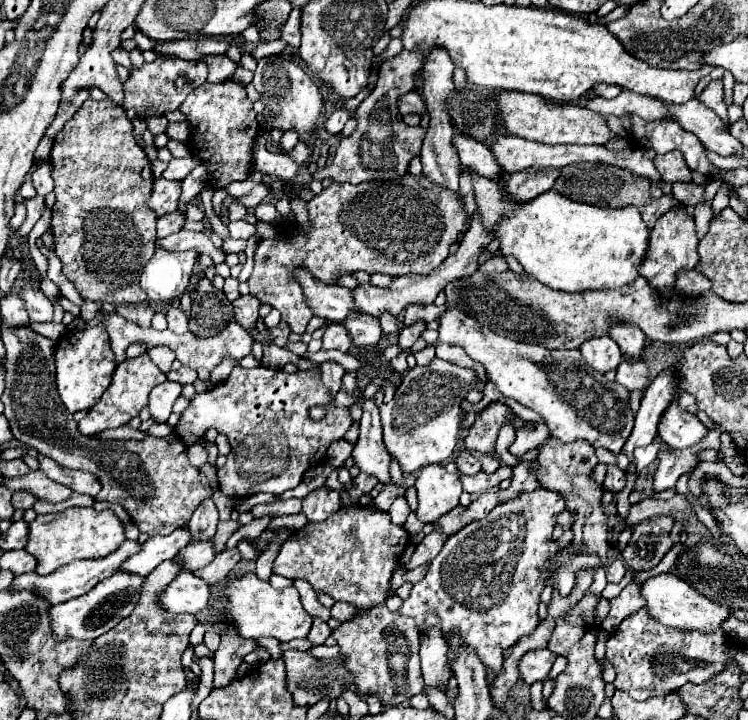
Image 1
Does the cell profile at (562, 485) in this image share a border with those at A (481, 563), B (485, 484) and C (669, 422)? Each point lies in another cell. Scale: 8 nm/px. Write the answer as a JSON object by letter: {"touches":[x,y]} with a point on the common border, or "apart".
{"A":{"touches":[556,493]},"B":"apart","C":"apart"}

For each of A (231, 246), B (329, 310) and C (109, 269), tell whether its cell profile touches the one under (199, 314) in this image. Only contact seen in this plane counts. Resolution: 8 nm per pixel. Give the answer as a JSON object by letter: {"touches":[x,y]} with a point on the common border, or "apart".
{"A":"apart","B":"apart","C":"apart"}

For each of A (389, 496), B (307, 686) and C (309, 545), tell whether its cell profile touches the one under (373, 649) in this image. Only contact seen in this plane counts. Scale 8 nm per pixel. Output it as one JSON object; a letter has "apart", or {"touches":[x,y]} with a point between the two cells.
{"A":"apart","B":{"touches":[350,673]},"C":{"touches":[373,606]}}

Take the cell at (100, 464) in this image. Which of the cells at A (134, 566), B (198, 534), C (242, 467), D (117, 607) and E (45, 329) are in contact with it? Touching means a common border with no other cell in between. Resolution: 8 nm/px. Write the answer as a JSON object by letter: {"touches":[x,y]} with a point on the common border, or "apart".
{"A":{"touches":[168,534]},"B":{"touches":[196,508]},"C":{"touches":[181,439]},"D":"apart","E":{"touches":[41,334]}}

